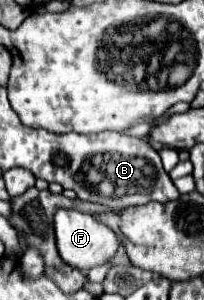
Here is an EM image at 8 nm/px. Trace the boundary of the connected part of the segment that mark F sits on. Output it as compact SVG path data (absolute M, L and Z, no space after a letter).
M59 209L55 213L55 237L57 237L57 249L59 249L61 259L69 263L71 267L81 269L85 273L93 269L95 265L109 263L121 245L119 237L93 215L79 213L79 211L67 211L67 209Z

